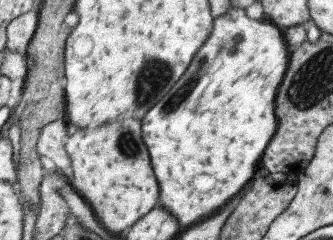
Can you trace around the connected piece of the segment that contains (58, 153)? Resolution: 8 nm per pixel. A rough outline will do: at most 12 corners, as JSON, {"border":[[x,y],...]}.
{"border":[[62,118],[40,131],[36,149],[56,168],[72,166],[66,151],[69,123]]}

